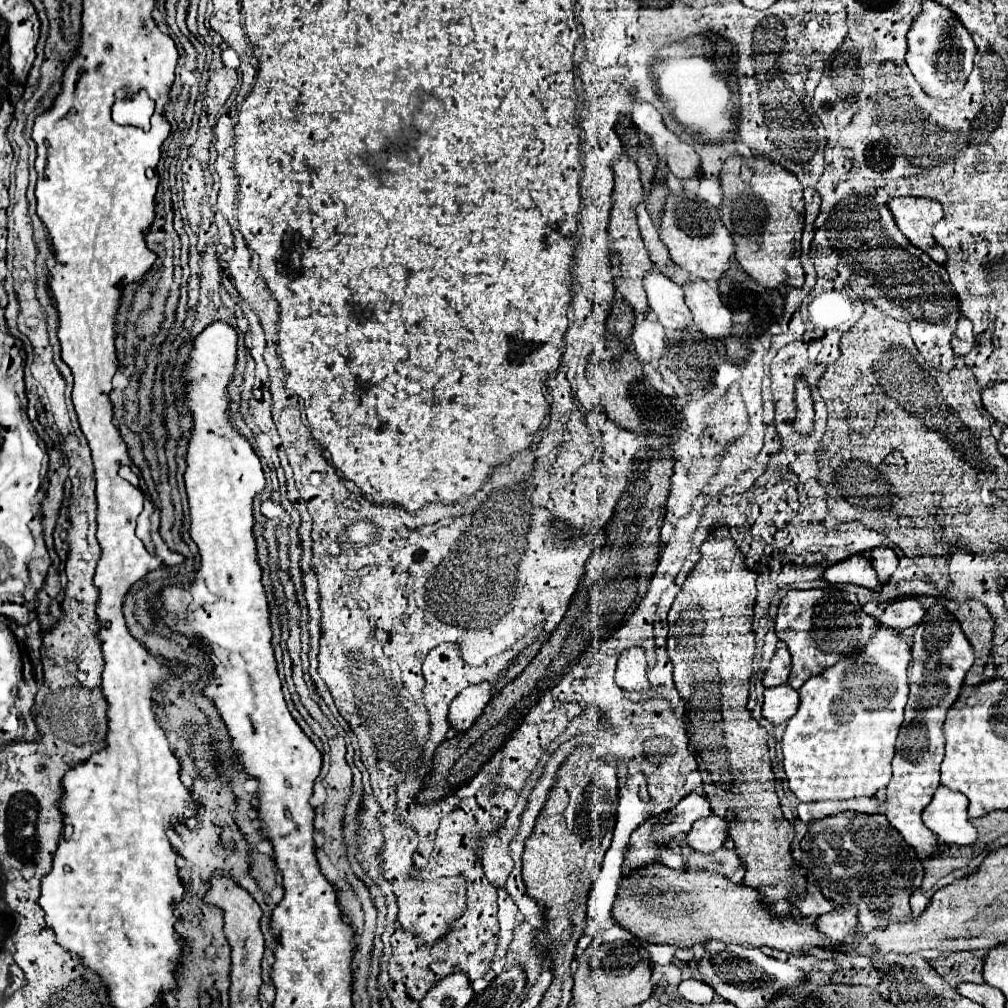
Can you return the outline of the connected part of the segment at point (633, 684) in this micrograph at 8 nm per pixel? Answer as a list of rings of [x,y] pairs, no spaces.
[[[631,647],[621,653],[621,657],[617,661],[615,683],[625,691],[649,693],[651,685],[647,679],[647,663],[645,663],[643,649]]]

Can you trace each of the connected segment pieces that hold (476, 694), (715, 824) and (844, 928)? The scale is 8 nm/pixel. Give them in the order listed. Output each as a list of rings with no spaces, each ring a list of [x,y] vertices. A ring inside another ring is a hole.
[[[485,681],[485,683],[471,685],[465,691],[461,691],[449,707],[451,727],[455,727],[457,731],[469,729],[473,721],[483,713],[485,705],[493,699],[495,685],[497,685],[495,681]]]
[[[711,815],[707,819],[699,819],[693,823],[687,843],[701,853],[713,853],[723,847],[725,839],[729,835],[729,823],[717,815]]]
[[[851,903],[839,905],[831,913],[825,913],[817,919],[821,933],[825,933],[833,941],[843,941],[847,935],[855,933],[857,927],[857,907]]]

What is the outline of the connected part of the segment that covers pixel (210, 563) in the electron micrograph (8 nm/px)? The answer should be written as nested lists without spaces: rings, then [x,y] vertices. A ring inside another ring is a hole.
[[[215,321],[211,323],[201,335],[197,335],[193,339],[193,351],[191,351],[191,359],[187,363],[187,369],[185,369],[185,379],[189,381],[185,391],[187,391],[187,405],[193,413],[193,419],[195,419],[195,427],[193,427],[193,435],[191,435],[191,441],[189,441],[189,451],[187,451],[187,471],[185,471],[185,487],[187,487],[187,495],[189,495],[189,507],[191,507],[191,539],[197,543],[199,547],[199,553],[201,553],[201,567],[197,571],[197,577],[195,581],[191,583],[189,589],[181,589],[181,585],[177,587],[165,587],[159,595],[159,599],[155,601],[155,609],[157,609],[157,621],[159,623],[165,623],[169,625],[173,631],[177,633],[183,633],[191,639],[197,639],[201,637],[203,643],[207,643],[207,647],[211,649],[211,661],[215,665],[215,671],[217,675],[217,683],[209,683],[203,693],[217,705],[225,725],[229,727],[229,733],[233,737],[233,749],[239,753],[241,757],[241,763],[245,767],[245,771],[251,775],[251,777],[257,777],[259,779],[259,793],[257,793],[257,799],[259,799],[259,819],[263,821],[263,831],[267,833],[267,837],[273,841],[273,847],[275,847],[275,861],[277,861],[277,867],[283,875],[283,889],[285,889],[285,895],[283,895],[283,901],[275,907],[273,911],[273,919],[271,919],[271,925],[273,929],[279,929],[279,939],[277,939],[277,947],[275,947],[275,963],[277,963],[277,971],[313,971],[313,975],[317,975],[317,979],[321,979],[321,983],[341,983],[341,987],[349,987],[349,975],[353,975],[351,971],[351,963],[353,963],[353,953],[355,953],[355,931],[349,923],[343,921],[343,913],[341,913],[341,907],[339,907],[339,901],[337,901],[337,893],[333,889],[333,885],[327,881],[327,877],[321,873],[319,869],[319,861],[317,861],[317,847],[315,847],[315,841],[313,841],[313,835],[315,835],[315,827],[313,827],[313,819],[315,819],[315,809],[311,807],[309,799],[313,795],[313,783],[321,771],[321,753],[319,749],[313,745],[313,741],[301,731],[301,727],[297,725],[297,721],[293,719],[293,715],[289,713],[287,709],[287,703],[283,699],[283,691],[281,691],[281,679],[277,675],[277,663],[275,663],[275,651],[273,651],[273,645],[271,645],[271,639],[273,639],[273,629],[271,629],[271,611],[269,611],[269,603],[267,603],[267,595],[265,595],[265,587],[263,587],[263,569],[257,561],[257,543],[255,543],[255,537],[253,537],[253,527],[255,527],[255,515],[253,515],[253,503],[257,497],[263,495],[265,491],[265,475],[263,475],[263,467],[259,463],[259,457],[255,455],[253,447],[249,445],[249,441],[229,423],[227,419],[227,405],[229,405],[229,397],[227,397],[227,385],[231,383],[233,379],[233,369],[235,369],[235,353],[237,353],[237,333],[233,327],[229,327],[227,323],[221,323],[221,321]]]

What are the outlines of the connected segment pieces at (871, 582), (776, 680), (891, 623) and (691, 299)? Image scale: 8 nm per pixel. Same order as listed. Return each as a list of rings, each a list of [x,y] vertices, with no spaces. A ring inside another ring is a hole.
[[[853,555],[847,557],[843,561],[839,561],[837,565],[829,567],[825,571],[825,579],[833,585],[837,583],[853,583],[871,591],[879,591],[881,583],[877,579],[877,575],[873,575],[873,567],[871,567],[871,559],[863,557],[863,555]]]
[[[779,647],[777,653],[773,655],[767,671],[765,671],[763,685],[765,687],[785,685],[787,683],[787,677],[789,677],[789,671],[791,671],[791,655],[789,655],[789,649],[787,647]]]
[[[909,597],[909,599],[891,603],[879,617],[879,623],[891,631],[903,633],[905,629],[911,629],[917,623],[921,623],[923,615],[925,615],[925,611],[919,607],[919,603]]]
[[[701,279],[691,281],[683,287],[685,303],[693,313],[693,321],[699,331],[713,341],[725,341],[733,331],[733,315],[721,303],[715,283],[703,283]]]

